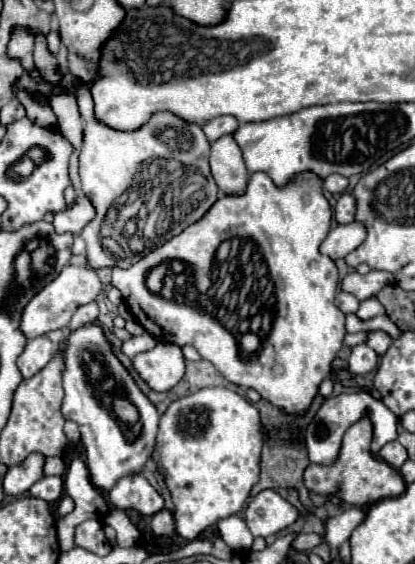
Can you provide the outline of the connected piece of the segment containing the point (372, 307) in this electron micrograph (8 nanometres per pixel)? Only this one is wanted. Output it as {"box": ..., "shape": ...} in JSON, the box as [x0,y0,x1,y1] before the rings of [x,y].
{"box":[356,298,386,320],"shape":[[[368,298],[368,300],[360,302],[360,308],[356,312],[356,316],[362,318],[362,320],[372,318],[372,316],[378,316],[378,314],[386,314],[386,310],[382,310],[382,304],[378,304],[376,298]]]}

